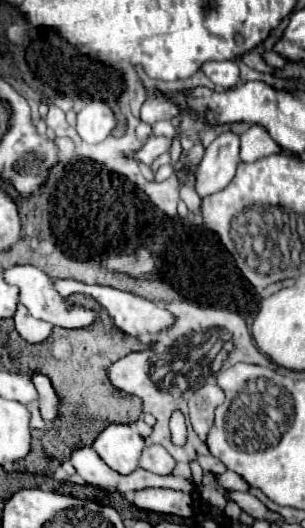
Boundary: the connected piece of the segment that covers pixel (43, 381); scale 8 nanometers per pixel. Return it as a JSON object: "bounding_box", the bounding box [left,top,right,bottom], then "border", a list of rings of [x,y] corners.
{"bounding_box":[30,373,58,423],"border":[[[34,373],[34,375],[30,375],[30,379],[40,393],[40,413],[42,413],[46,423],[52,423],[58,415],[58,411],[56,411],[58,409],[58,397],[54,393],[54,387],[50,385],[50,379],[42,373]]]}

